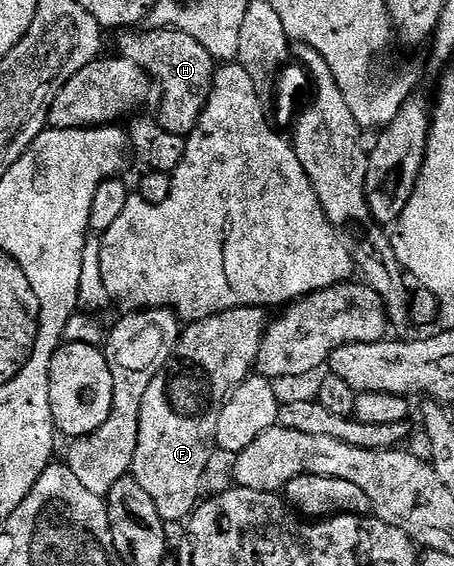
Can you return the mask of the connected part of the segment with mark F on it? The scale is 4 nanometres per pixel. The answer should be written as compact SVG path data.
M246 306L223 310L217 316L209 316L200 322L192 322L180 333L179 343L171 353L171 358L157 372L153 384L141 400L141 420L137 436L137 452L133 456L130 477L145 488L145 493L153 500L157 512L164 523L190 519L195 507L201 501L199 489L203 486L203 473L211 462L211 450L215 446L217 416L225 400L245 379L252 377L255 370L257 352L261 348L263 333L269 325L269 314L262 306Z

